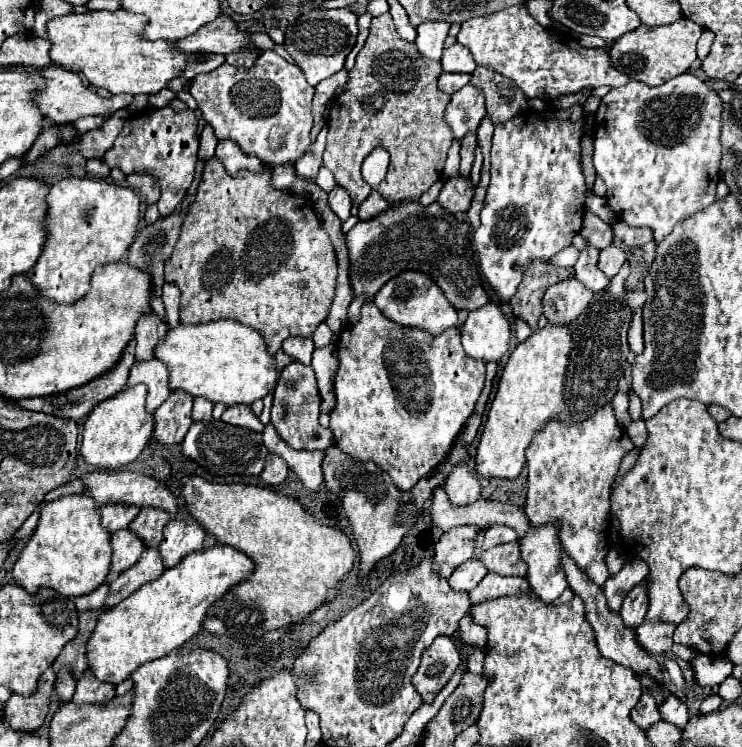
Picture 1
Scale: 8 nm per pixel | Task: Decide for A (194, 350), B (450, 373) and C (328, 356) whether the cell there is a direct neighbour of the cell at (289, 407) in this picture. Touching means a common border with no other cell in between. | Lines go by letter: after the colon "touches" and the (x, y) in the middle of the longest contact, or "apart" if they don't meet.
A: touches (277, 381)
B: touches (333, 435)
C: touches (317, 387)

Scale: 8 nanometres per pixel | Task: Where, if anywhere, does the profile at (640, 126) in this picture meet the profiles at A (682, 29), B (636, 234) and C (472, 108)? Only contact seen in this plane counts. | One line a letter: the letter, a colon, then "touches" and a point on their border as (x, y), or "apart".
A: touches (661, 83)
B: touches (636, 226)
C: apart

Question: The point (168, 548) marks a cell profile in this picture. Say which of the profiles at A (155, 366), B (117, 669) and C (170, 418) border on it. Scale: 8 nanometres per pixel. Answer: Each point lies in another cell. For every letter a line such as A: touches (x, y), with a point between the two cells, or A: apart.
A: apart
B: touches (184, 557)
C: apart

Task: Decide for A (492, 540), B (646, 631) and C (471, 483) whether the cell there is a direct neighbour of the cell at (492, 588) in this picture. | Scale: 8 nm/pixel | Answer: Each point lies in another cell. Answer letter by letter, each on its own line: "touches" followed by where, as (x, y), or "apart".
A: apart
B: apart
C: apart

